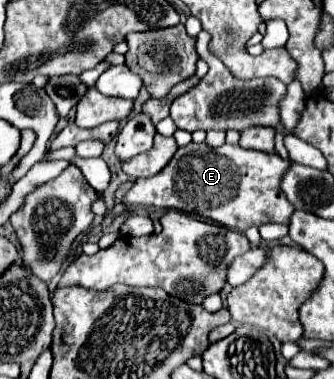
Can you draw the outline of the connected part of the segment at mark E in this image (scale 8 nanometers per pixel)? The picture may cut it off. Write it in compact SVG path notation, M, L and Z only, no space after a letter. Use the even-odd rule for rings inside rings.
M189 143L179 147L171 163L155 177L137 179L131 191L123 197L127 205L147 205L161 209L179 209L189 215L213 219L215 223L245 231L251 225L291 223L293 207L279 191L279 181L289 161L263 151L247 151L239 145L221 145L211 149L207 143Z

